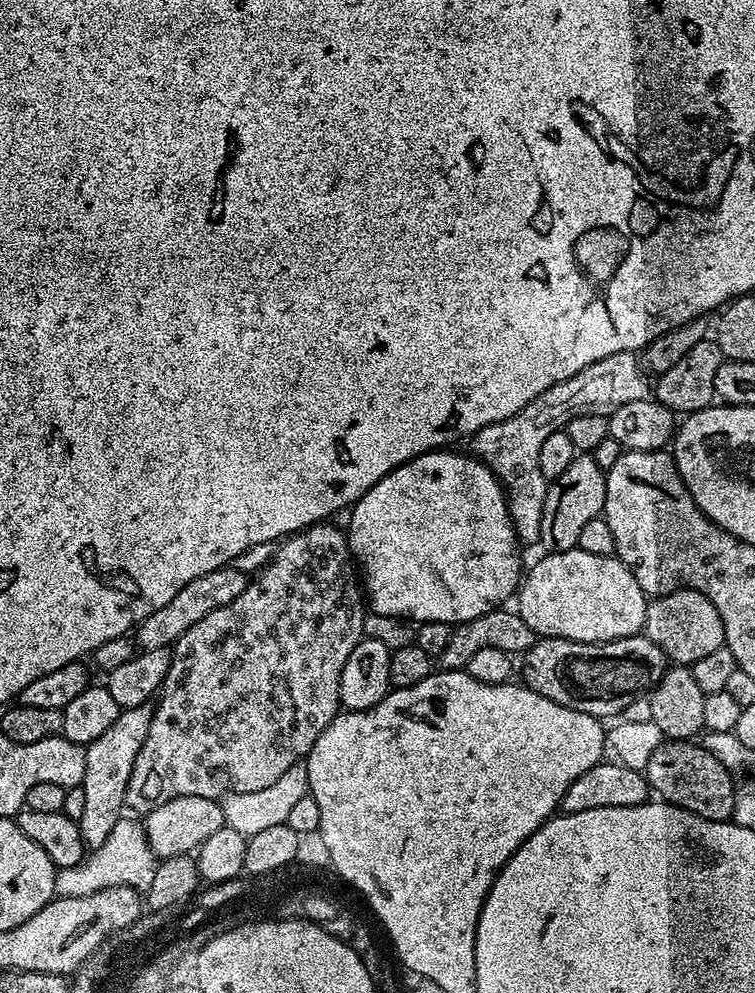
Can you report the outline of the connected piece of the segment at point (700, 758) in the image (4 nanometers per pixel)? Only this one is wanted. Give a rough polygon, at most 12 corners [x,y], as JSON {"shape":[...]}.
{"shape":[[703,743],[654,750],[648,786],[698,818],[732,820],[733,773]]}

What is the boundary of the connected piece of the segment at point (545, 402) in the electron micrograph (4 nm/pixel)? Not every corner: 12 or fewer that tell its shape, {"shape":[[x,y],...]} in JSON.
{"shape":[[637,353],[610,354],[470,437],[521,545],[550,483],[542,442],[582,414],[649,399]]}

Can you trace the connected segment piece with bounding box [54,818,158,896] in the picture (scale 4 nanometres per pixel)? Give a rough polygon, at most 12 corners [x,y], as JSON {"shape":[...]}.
{"shape":[[121,818],[87,859],[57,868],[56,896],[146,890],[158,857]]}

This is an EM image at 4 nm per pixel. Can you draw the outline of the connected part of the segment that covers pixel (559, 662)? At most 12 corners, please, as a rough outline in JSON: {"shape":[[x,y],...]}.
{"shape":[[637,634],[537,639],[523,683],[597,718],[648,696],[670,661]]}

